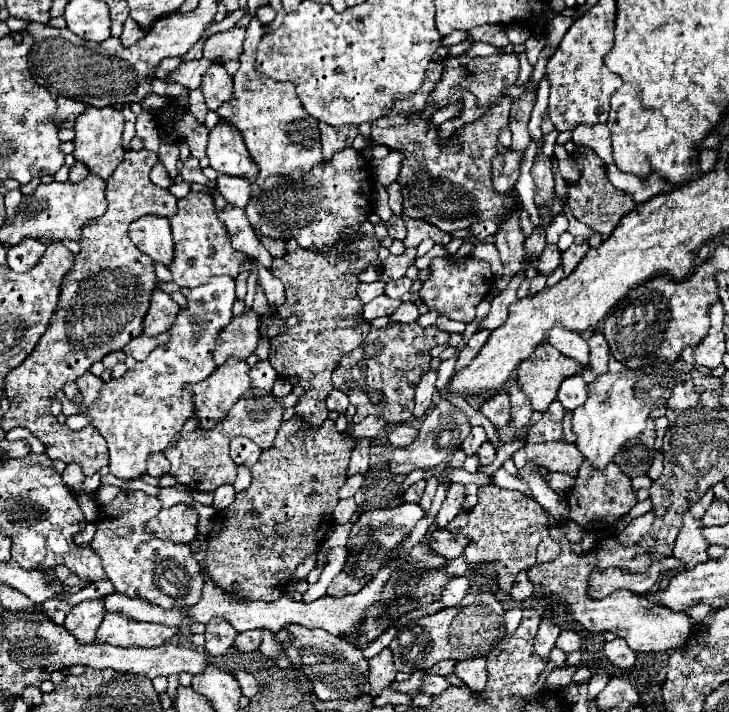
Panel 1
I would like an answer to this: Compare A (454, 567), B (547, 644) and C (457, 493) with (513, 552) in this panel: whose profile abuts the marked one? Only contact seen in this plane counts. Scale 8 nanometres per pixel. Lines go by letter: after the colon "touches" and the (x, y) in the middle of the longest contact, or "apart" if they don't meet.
A: touches (467, 563)
B: apart
C: touches (453, 519)

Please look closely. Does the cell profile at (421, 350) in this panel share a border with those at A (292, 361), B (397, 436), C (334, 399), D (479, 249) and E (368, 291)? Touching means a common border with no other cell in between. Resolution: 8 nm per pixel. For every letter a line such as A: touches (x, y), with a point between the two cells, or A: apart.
A: touches (345, 354)
B: touches (399, 423)
C: touches (344, 393)
D: apart
E: apart

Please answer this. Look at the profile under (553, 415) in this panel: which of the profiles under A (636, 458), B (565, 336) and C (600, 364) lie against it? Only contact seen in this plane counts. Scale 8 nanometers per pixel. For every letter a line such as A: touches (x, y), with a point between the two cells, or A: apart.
A: apart
B: apart
C: apart

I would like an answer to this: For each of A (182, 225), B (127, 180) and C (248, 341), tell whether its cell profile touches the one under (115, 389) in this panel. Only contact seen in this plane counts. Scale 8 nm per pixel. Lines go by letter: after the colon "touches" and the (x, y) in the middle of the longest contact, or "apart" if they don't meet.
A: touches (208, 279)
B: touches (105, 440)
C: touches (214, 343)

